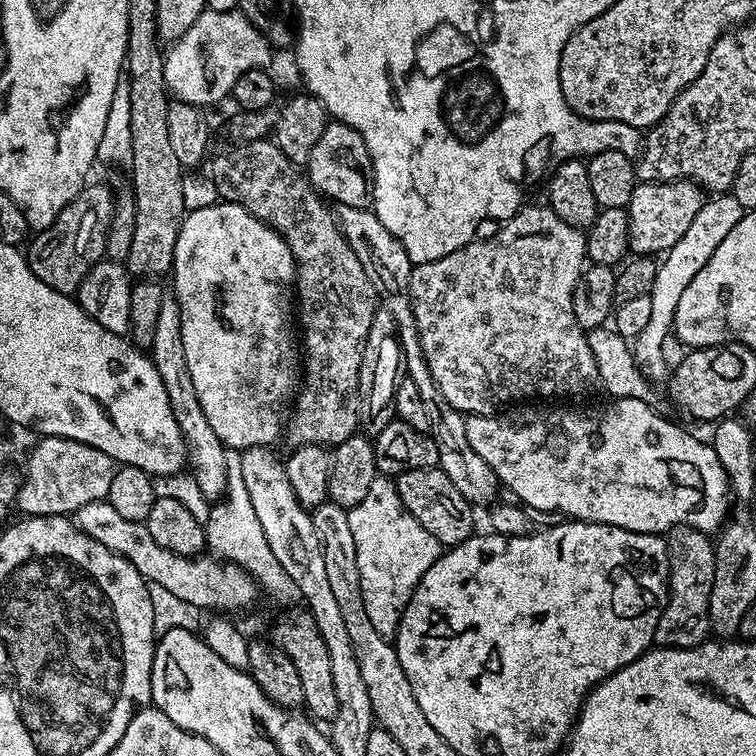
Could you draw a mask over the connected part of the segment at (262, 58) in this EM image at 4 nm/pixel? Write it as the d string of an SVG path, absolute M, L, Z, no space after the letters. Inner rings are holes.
M206 10L186 30L184 36L177 38L167 49L164 57L164 81L168 91L175 99L185 100L187 104L209 106L219 100L228 100L234 82L251 68L267 69L274 49L264 35L254 26L243 12L233 10Z

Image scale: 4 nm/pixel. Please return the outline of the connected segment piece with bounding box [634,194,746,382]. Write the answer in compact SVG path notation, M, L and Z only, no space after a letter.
M716 194L711 198L705 199L702 210L698 210L698 215L694 217L694 222L690 222L690 227L686 229L686 234L674 242L674 246L663 253L662 259L656 266L656 277L652 291L648 293L651 305L651 315L646 320L646 328L634 339L634 355L636 365L640 368L643 376L649 381L663 381L669 375L670 364L664 361L664 343L672 332L674 322L674 310L678 310L678 298L682 298L686 286L694 282L694 274L710 262L710 254L718 250L718 245L734 226L744 217L745 208L730 194Z

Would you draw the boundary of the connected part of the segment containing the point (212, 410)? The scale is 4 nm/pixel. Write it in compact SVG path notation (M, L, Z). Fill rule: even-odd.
M215 202L205 208L196 208L187 213L180 224L178 242L174 246L172 259L171 291L176 297L182 318L182 346L186 350L186 366L190 370L190 379L194 382L194 390L198 393L198 402L202 402L202 410L214 434L228 450L243 450L259 446L275 445L275 440L285 435L286 421L298 392L298 377L302 372L302 348L298 343L298 332L294 327L294 285L296 283L296 260L290 254L290 246L268 224L254 218L240 204Z

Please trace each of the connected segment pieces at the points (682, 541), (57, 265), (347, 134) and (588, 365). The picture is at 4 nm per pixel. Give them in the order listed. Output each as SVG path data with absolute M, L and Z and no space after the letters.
M677 526L667 533L668 541L668 601L662 610L662 618L658 618L655 643L661 648L693 648L709 639L708 603L710 602L710 586L714 582L716 569L716 549L709 533L699 532L693 528Z
M85 183L45 232L35 233L26 244L30 270L34 270L36 277L46 282L46 286L67 296L78 290L82 278L86 278L93 266L106 256L106 234L110 230L116 201L114 192L106 185L92 183Z
M329 122L326 130L322 130L322 138L318 138L314 150L310 150L306 175L312 187L333 205L355 208L373 207L374 174L370 154L366 150L366 142L362 134L358 134L358 130L350 126L339 122Z
M548 206L542 208L521 207L511 218L503 221L500 228L493 236L477 238L466 246L454 250L454 254L446 254L446 258L438 258L434 262L417 264L412 269L410 278L410 298L414 318L418 326L418 338L422 342L422 354L426 358L426 366L430 366L430 374L442 390L442 398L450 402L459 412L468 416L491 416L503 409L505 406L515 405L517 402L548 402L551 396L588 396L600 384L598 366L594 362L594 354L590 350L590 342L585 329L578 326L574 318L574 306L572 295L574 286L578 282L580 273L586 267L587 238L581 229L567 225L552 212Z

